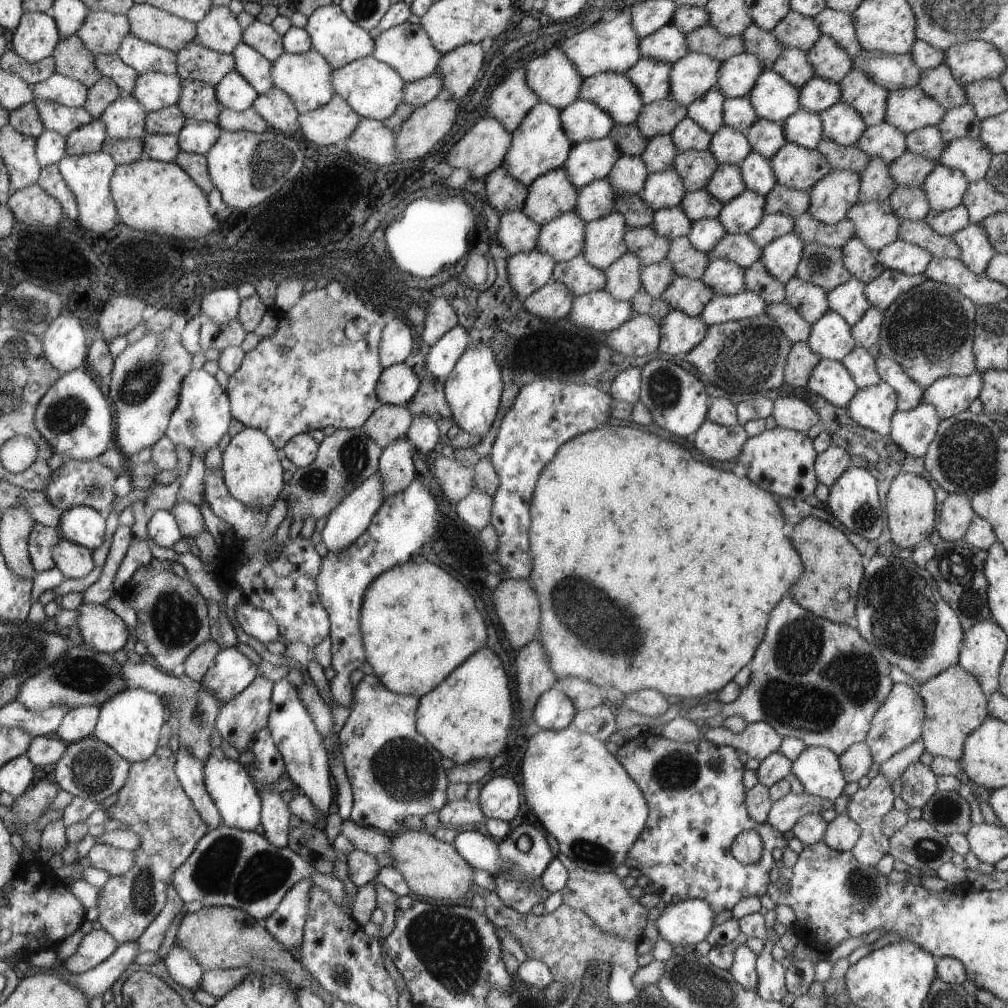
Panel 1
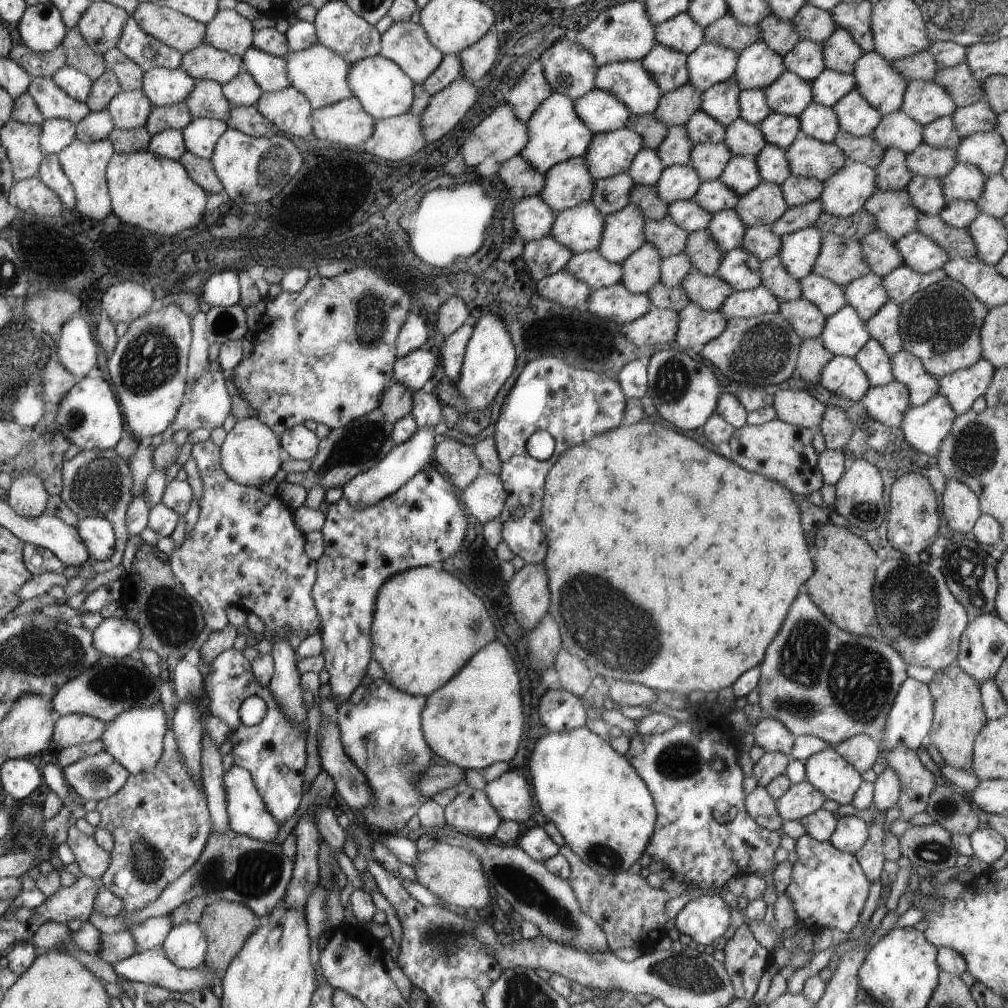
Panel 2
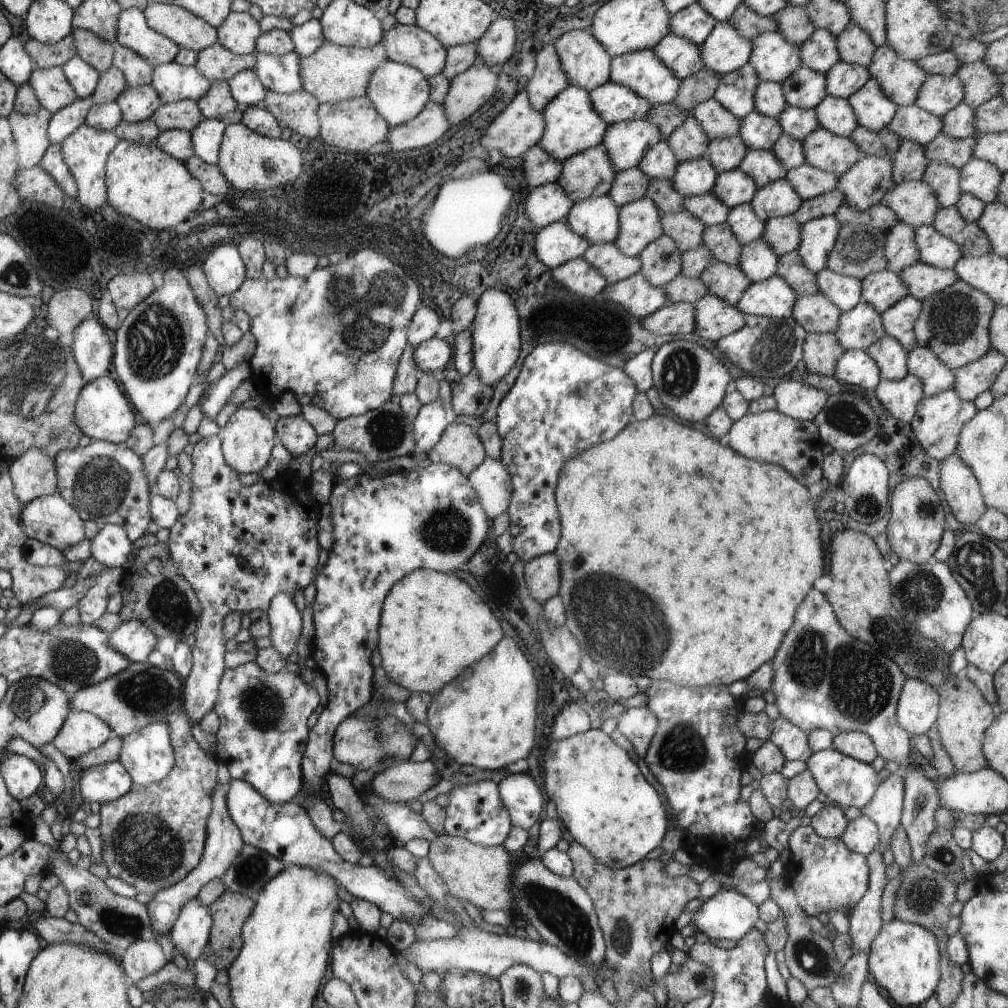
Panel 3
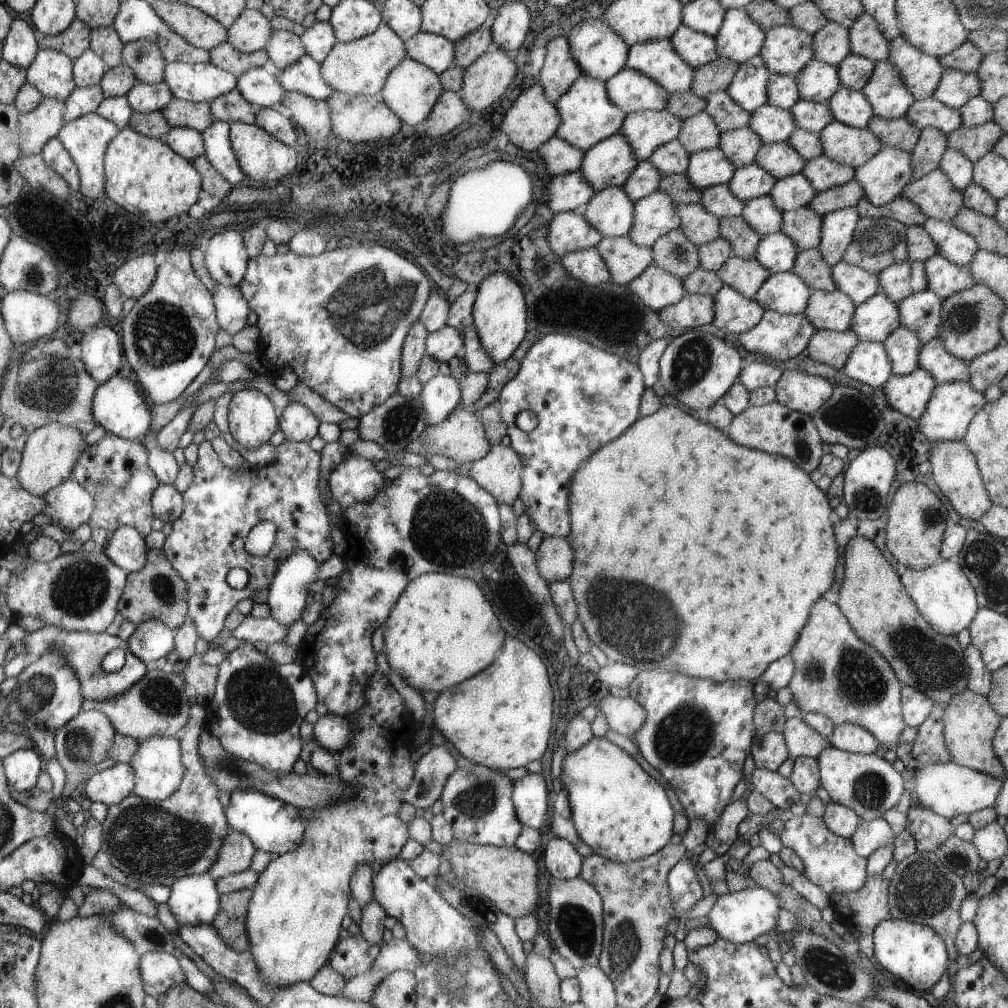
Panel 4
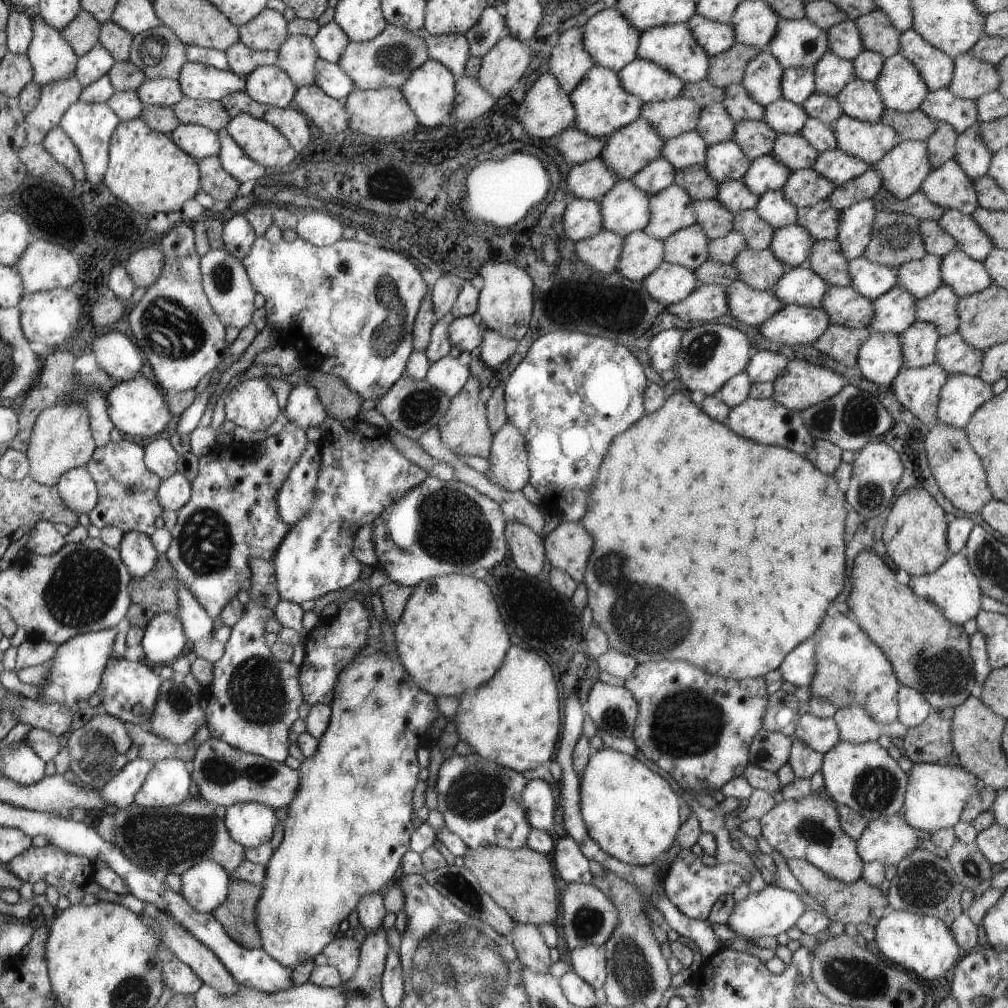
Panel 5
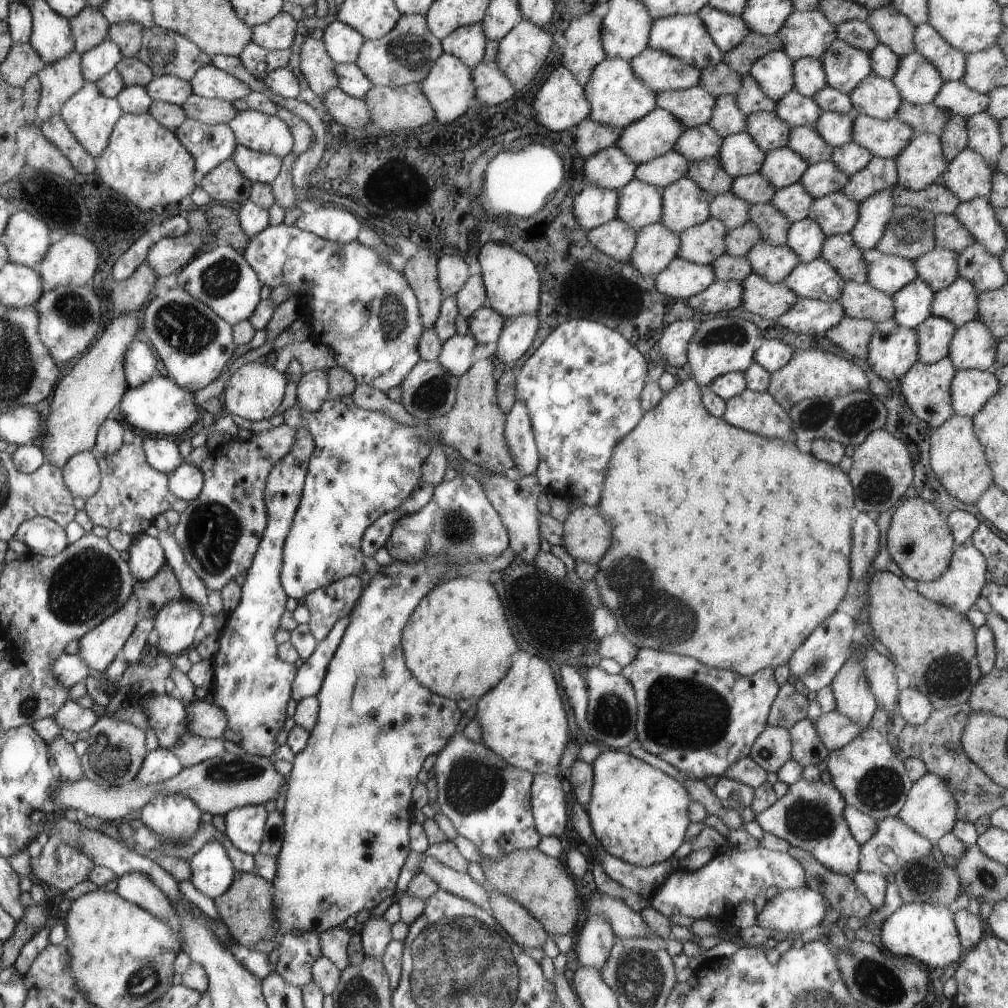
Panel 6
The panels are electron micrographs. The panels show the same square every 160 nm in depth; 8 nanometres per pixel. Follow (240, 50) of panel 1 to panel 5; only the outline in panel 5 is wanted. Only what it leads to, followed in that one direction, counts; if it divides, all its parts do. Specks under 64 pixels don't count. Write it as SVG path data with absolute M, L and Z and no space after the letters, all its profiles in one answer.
M318 58L316 72L315 85L333 99L344 100L356 88L356 83L338 63L331 63Z

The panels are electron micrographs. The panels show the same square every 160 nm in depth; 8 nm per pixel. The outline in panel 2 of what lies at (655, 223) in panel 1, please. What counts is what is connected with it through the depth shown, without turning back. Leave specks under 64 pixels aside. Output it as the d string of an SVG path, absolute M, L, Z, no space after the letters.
M692 199L671 202L667 208L667 215L676 226L684 229L688 234L706 229L712 218L709 212Z

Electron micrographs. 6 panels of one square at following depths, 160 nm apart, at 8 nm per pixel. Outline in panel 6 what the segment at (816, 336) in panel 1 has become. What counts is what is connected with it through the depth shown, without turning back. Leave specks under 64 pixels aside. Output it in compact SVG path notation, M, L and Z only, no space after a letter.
M914 279L891 297L894 301L894 322L900 326L915 329L930 314L934 290L922 279Z

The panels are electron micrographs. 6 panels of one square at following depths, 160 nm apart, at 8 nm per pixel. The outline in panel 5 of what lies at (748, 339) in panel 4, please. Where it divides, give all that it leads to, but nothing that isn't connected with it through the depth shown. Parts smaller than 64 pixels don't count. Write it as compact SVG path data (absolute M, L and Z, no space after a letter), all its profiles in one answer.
M784 305L758 330L772 344L794 348L813 343L829 326L829 316L822 308Z

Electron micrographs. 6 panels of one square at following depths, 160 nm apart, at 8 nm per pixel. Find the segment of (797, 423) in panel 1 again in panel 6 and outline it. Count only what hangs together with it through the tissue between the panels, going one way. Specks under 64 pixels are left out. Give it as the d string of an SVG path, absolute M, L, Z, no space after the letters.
M814 346L794 349L790 362L770 374L769 393L787 411L804 399L831 399L850 391L869 390L868 369L863 364L853 363Z

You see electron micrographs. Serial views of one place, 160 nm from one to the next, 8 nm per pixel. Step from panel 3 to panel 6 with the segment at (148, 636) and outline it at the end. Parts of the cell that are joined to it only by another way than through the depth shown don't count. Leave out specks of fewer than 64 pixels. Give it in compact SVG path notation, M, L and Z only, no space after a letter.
M193 600L169 602L154 618L158 641L155 647L162 659L175 658L188 651L194 642L194 633L206 613Z

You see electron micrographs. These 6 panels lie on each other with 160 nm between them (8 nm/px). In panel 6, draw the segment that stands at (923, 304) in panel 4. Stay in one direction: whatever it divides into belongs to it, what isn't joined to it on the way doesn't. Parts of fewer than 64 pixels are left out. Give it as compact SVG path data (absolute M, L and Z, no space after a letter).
M958 277L950 286L934 293L930 314L960 328L977 318L978 297L979 292L973 283Z

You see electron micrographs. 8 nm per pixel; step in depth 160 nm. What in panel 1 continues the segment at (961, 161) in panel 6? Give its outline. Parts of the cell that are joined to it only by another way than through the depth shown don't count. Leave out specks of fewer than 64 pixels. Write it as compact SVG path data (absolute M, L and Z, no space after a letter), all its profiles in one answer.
M888 199L855 203L844 219L853 223L855 237L862 240L863 246L872 253L877 253L898 239L897 233L902 222Z

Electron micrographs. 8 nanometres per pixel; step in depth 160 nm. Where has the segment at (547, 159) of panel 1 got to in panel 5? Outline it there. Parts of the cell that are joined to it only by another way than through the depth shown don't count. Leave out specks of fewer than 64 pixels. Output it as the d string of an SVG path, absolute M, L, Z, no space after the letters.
M596 64L581 84L568 93L576 110L576 126L572 127L597 139L606 140L618 129L637 121L644 109L643 102L637 96L628 94L622 88L616 71Z

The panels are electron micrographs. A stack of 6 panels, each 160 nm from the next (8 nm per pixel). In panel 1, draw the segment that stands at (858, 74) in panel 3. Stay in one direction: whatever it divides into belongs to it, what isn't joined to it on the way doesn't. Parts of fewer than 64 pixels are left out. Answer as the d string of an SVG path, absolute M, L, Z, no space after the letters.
M813 77L799 88L799 104L809 112L822 113L841 101L841 86Z

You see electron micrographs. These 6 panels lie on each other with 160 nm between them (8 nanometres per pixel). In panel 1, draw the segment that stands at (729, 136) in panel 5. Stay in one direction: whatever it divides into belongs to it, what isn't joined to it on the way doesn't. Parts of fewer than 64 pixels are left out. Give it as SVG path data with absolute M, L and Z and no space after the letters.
M657 135L648 140L644 153L639 158L648 166L648 172L656 173L674 168L677 154L669 135Z

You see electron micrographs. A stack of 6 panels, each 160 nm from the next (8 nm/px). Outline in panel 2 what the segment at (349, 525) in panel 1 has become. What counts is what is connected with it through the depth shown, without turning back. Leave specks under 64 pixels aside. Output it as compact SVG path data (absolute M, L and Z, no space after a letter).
M434 427L418 429L410 440L390 450L376 466L349 480L348 484L342 488L342 498L348 499L349 504L353 504L354 507L365 509L374 506L377 502L380 502L380 499L395 494L407 480L410 480L417 472L432 464L433 450L438 440L439 438L434 436Z

